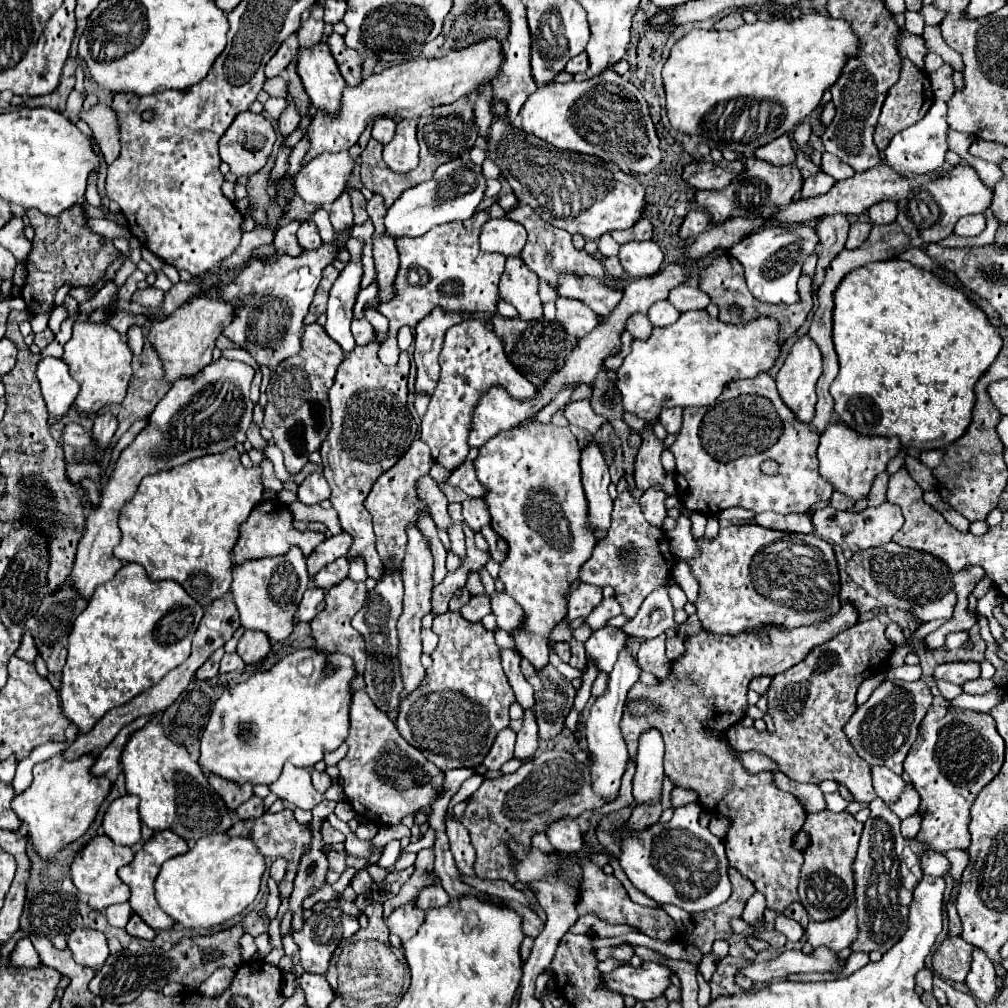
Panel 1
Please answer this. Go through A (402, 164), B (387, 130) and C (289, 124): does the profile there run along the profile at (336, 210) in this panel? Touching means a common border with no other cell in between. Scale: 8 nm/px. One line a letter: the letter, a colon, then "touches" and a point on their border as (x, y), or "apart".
A: apart
B: apart
C: apart

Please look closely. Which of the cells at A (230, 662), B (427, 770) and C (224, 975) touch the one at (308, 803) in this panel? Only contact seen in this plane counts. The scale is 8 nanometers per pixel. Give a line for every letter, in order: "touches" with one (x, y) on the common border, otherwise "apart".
A: apart
B: touches (341, 790)
C: apart

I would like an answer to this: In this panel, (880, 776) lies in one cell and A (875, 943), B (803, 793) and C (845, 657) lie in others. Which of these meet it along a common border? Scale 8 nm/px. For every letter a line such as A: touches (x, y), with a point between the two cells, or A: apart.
A: touches (882, 800)
B: apart
C: touches (872, 782)

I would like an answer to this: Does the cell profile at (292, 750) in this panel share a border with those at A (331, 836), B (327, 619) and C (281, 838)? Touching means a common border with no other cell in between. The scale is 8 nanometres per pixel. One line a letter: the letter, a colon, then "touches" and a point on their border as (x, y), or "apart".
A: apart
B: touches (343, 653)
C: apart

